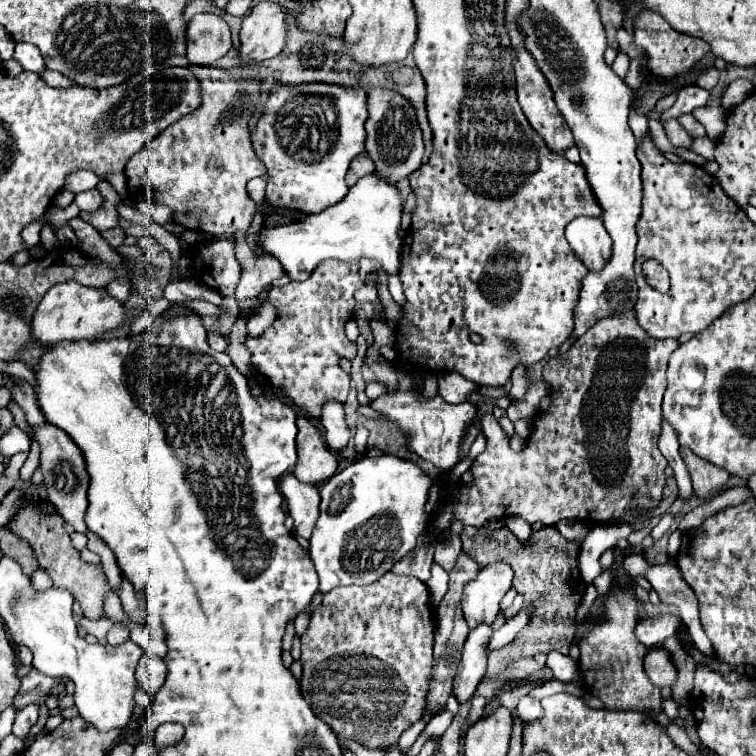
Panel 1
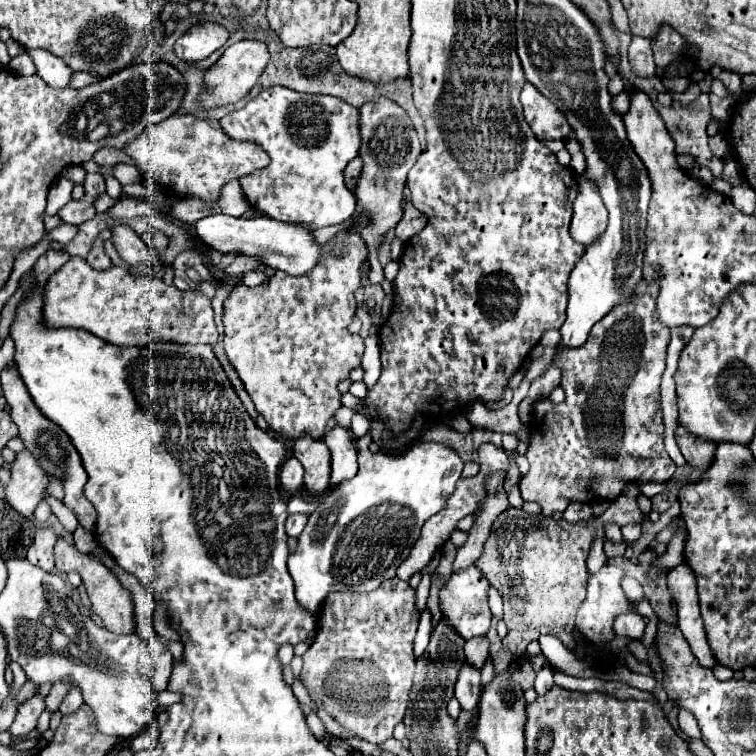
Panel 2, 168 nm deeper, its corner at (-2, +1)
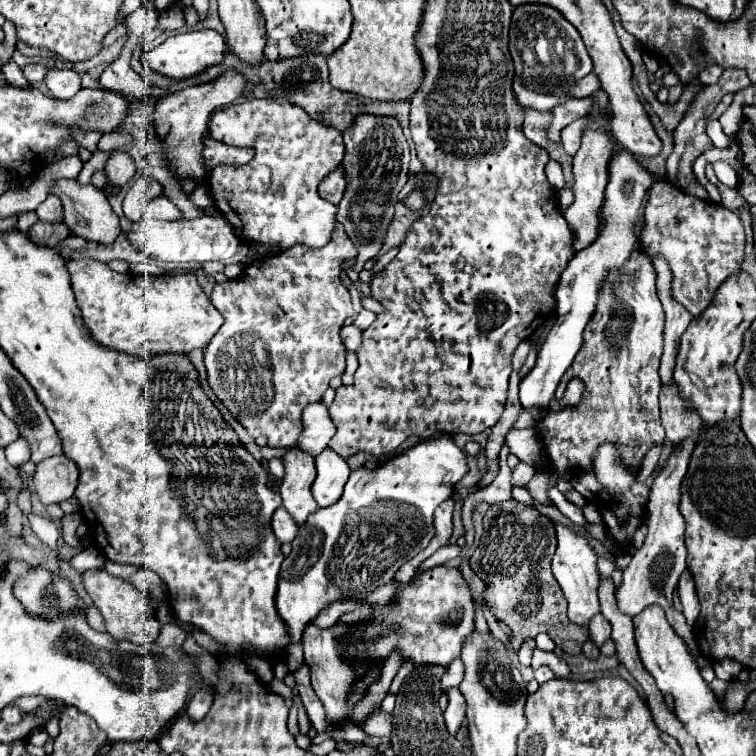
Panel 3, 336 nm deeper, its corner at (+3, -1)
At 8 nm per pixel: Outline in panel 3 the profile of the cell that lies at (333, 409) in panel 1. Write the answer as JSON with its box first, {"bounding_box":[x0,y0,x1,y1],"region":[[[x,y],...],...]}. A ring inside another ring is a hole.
{"bounding_box":[312,448,350,508],"region":[[[326,448],[316,456],[316,470],[318,476],[312,484],[312,494],[320,508],[332,506],[342,496],[342,488],[346,484],[346,478],[350,476],[350,468],[344,458]]]}

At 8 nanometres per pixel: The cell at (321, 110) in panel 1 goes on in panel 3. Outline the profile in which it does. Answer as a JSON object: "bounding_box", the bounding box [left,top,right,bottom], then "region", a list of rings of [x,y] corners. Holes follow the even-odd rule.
{"bounding_box":[208,100,344,254],"region":[[[246,100],[242,104],[232,104],[218,110],[210,118],[208,136],[230,146],[254,148],[254,158],[246,166],[216,166],[208,178],[208,192],[216,208],[234,226],[234,230],[238,230],[238,236],[256,250],[256,254],[266,254],[272,248],[286,250],[294,244],[322,248],[330,242],[336,224],[336,206],[318,196],[318,184],[324,176],[338,168],[344,158],[340,130],[310,118],[302,108],[286,100]]]}

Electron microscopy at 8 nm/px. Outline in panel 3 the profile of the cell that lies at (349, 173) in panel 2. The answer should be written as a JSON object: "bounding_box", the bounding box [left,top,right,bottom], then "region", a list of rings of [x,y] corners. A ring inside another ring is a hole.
{"bounding_box":[318,166,346,204],"region":[[[338,166],[336,170],[332,170],[318,186],[318,194],[322,198],[326,198],[328,202],[334,202],[338,204],[342,200],[342,194],[344,194],[344,188],[346,188],[346,178],[344,178],[344,170]]]}

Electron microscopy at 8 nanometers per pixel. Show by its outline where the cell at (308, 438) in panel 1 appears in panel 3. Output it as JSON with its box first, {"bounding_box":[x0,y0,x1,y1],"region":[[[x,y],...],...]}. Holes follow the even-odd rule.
{"bounding_box":[280,450,318,526],"region":[[[288,450],[282,456],[284,462],[284,478],[280,484],[282,506],[292,514],[296,526],[304,526],[306,518],[318,510],[310,486],[316,478],[314,458],[302,450]]]}

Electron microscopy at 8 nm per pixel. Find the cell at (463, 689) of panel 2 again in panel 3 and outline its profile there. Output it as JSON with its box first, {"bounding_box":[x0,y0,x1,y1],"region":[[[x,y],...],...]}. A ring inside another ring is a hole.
{"bounding_box":[444,688,466,734],"region":[[[452,688],[446,692],[448,694],[448,708],[444,712],[444,722],[446,722],[446,728],[450,734],[456,734],[464,716],[466,716],[466,700],[464,696],[460,694],[458,688]]]}

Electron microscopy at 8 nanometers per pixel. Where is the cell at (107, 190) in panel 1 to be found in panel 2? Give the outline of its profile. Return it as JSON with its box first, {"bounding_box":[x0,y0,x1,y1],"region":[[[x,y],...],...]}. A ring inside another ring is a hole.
{"bounding_box":[59,196,95,226],"region":[[[85,196],[81,200],[71,200],[69,204],[65,204],[59,210],[59,216],[63,218],[63,222],[69,222],[69,224],[75,224],[75,226],[79,226],[79,224],[95,218],[93,198],[91,196]]]}

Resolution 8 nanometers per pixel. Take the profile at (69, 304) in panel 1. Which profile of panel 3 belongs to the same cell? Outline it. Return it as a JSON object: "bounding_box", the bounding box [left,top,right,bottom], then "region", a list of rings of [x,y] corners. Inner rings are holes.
{"bounding_box":[66,258,224,356],"region":[[[82,258],[68,260],[66,264],[72,276],[72,290],[82,312],[82,318],[92,334],[92,338],[112,350],[134,354],[134,356],[156,356],[156,354],[188,354],[196,348],[206,348],[212,336],[220,330],[224,318],[212,306],[212,302],[202,292],[194,274],[164,274],[164,276],[144,276],[144,274],[120,274],[110,270],[106,264]]]}

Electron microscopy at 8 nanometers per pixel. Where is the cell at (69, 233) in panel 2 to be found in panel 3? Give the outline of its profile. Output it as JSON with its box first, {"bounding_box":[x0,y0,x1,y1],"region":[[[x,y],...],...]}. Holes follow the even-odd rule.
{"bounding_box":[50,178,122,246],"region":[[[62,178],[50,186],[50,194],[58,196],[62,200],[64,222],[76,236],[82,236],[84,240],[96,240],[98,244],[104,244],[104,246],[112,246],[114,240],[118,238],[118,234],[122,232],[118,216],[112,212],[106,194],[102,190],[94,188],[92,184],[80,184],[78,180]]]}

